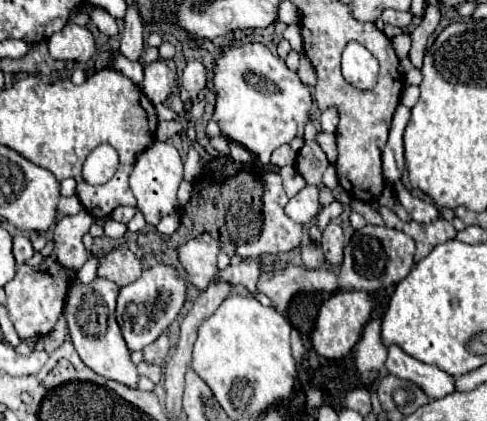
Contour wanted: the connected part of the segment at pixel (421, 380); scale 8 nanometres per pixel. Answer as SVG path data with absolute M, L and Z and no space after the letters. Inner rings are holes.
M398 345L388 347L386 369L400 379L416 383L430 399L440 399L454 393L454 379L448 373L434 365L420 363L418 359L404 353Z

